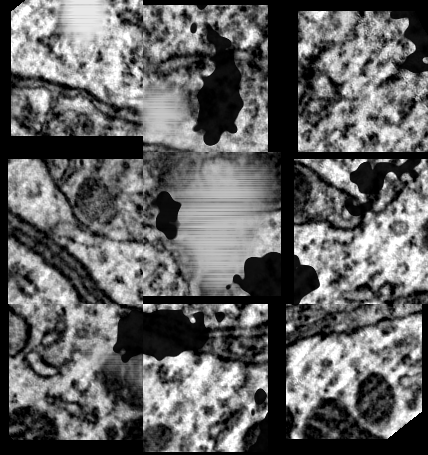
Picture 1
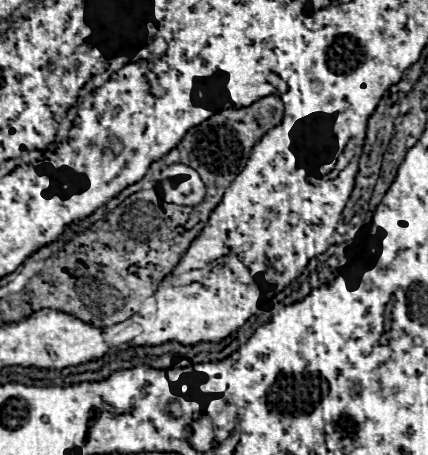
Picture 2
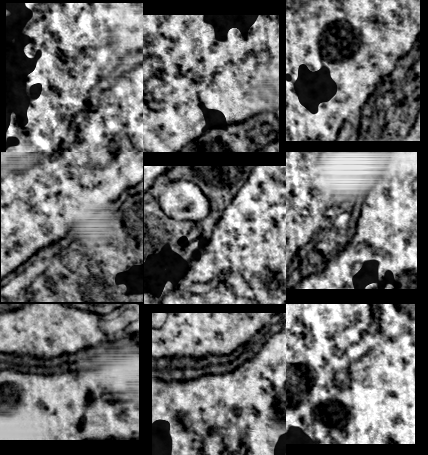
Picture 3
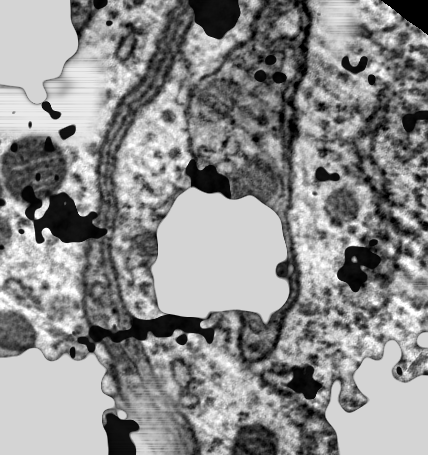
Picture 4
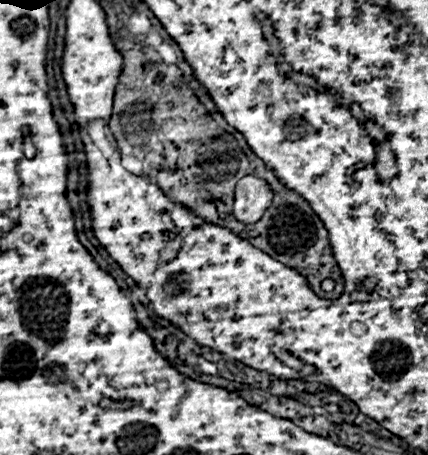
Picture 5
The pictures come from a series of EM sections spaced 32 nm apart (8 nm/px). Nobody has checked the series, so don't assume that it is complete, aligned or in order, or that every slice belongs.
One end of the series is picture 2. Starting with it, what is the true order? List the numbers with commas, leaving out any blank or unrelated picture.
2, 3, 5, 1, 4

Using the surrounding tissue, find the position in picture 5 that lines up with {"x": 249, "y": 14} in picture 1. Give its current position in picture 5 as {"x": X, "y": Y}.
{"x": 388, "y": 86}

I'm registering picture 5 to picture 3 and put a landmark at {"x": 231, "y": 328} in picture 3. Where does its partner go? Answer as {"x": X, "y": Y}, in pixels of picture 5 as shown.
{"x": 123, "y": 238}

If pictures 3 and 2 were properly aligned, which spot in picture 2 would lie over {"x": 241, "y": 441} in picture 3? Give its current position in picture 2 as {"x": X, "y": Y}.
{"x": 232, "y": 432}

